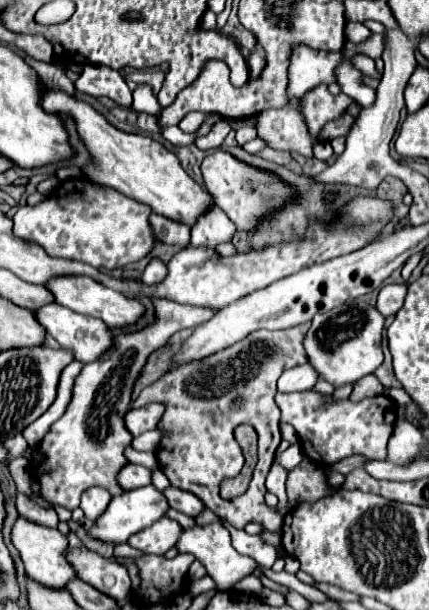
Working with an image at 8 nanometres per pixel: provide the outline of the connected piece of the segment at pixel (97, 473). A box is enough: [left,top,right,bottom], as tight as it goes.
[34,298,216,510]

